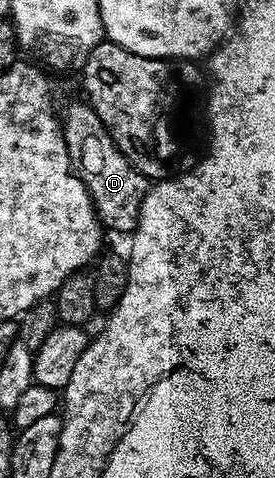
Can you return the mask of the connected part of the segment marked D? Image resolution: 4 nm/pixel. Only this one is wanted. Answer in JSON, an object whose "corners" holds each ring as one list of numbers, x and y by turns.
{"corners":[[87,102,81,104,69,104,65,108,65,116,60,117,61,131,65,133,65,145,69,160,73,164,73,170,78,178,83,181,89,196,93,199,93,208,97,212,97,218,106,229,114,228,117,232,132,233,137,223,137,211,141,208,141,200,147,191,147,178,134,166,127,157,117,148,117,143,111,138,111,134,103,126,99,114]]}

